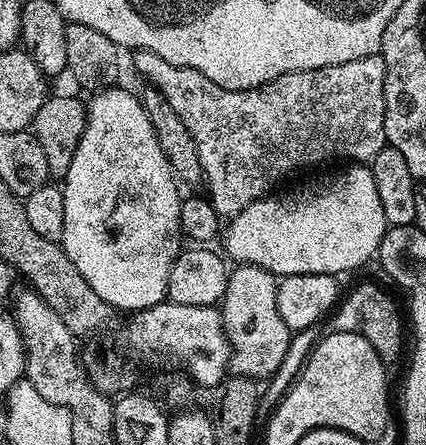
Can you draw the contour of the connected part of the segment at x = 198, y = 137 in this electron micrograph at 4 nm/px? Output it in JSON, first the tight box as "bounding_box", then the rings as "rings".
{"bounding_box":[135,50,387,220],"rings":[[[135,50],[135,70],[141,77],[147,78],[146,85],[157,89],[161,92],[161,96],[165,96],[165,100],[169,100],[169,105],[173,107],[173,112],[177,112],[177,116],[181,116],[181,124],[185,124],[185,128],[189,128],[189,136],[193,136],[193,140],[197,144],[197,156],[201,160],[201,168],[205,179],[206,193],[209,195],[213,208],[219,213],[220,219],[230,220],[253,201],[264,197],[286,174],[291,174],[294,170],[303,170],[306,166],[319,166],[323,161],[331,162],[334,158],[353,158],[359,164],[370,163],[371,159],[377,156],[377,152],[381,152],[381,148],[387,145],[387,137],[385,136],[385,60],[382,53],[373,56],[365,56],[361,60],[345,60],[345,64],[333,64],[325,68],[313,68],[312,70],[298,70],[292,74],[282,74],[272,80],[272,82],[264,82],[255,90],[230,90],[229,88],[221,88],[221,84],[213,84],[213,80],[209,80],[209,76],[205,76],[201,72],[197,72],[193,68],[185,68],[177,64],[169,64],[169,60],[157,56],[157,52],[149,52],[148,50]]]}

